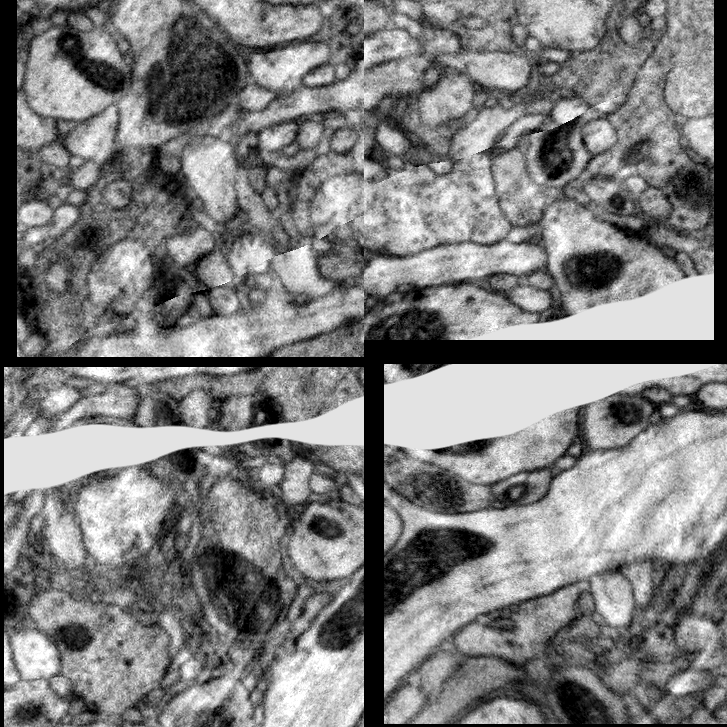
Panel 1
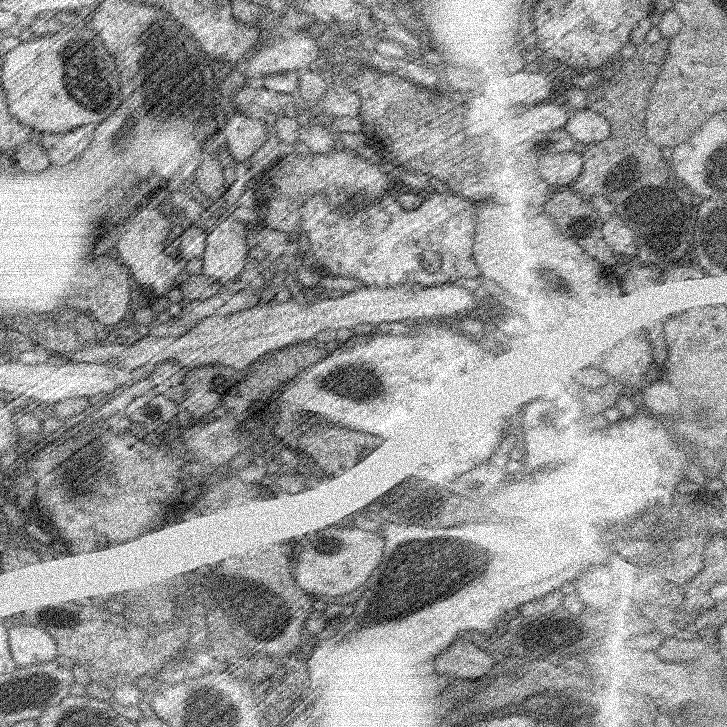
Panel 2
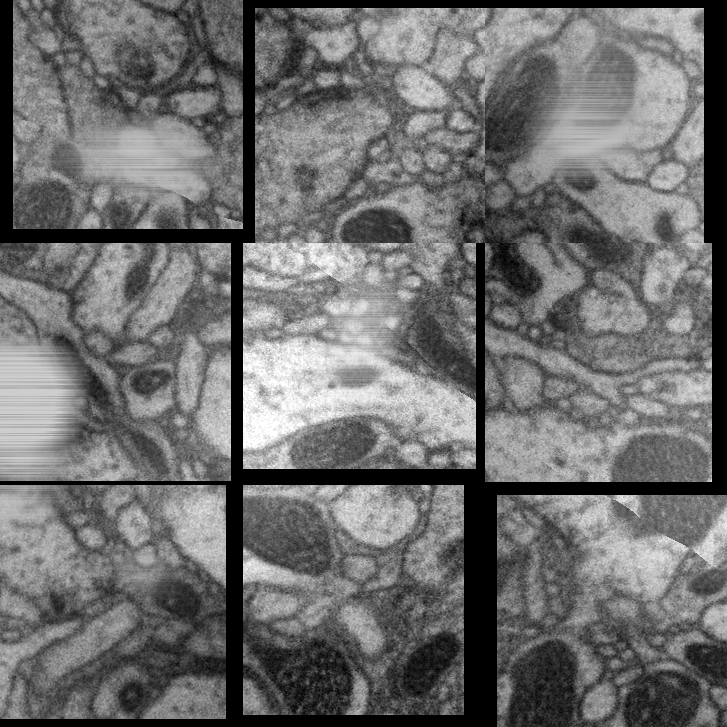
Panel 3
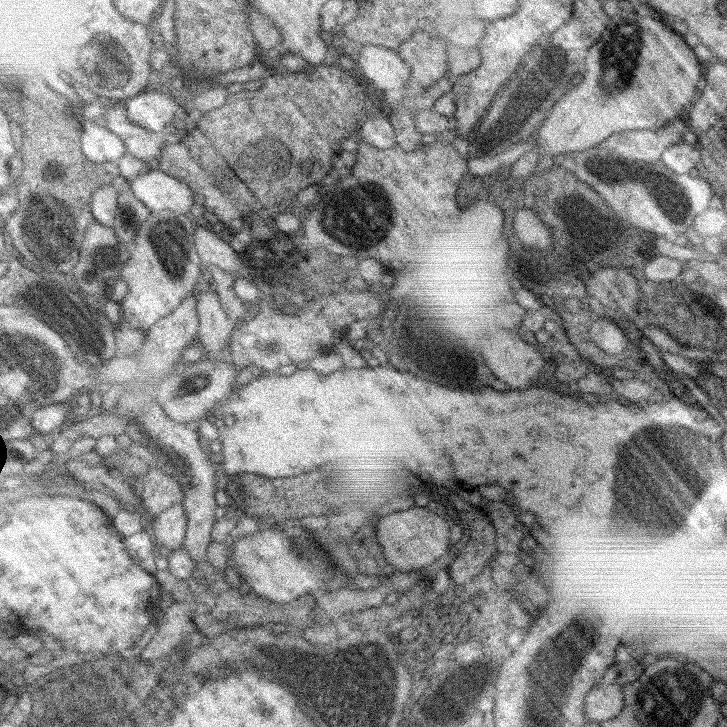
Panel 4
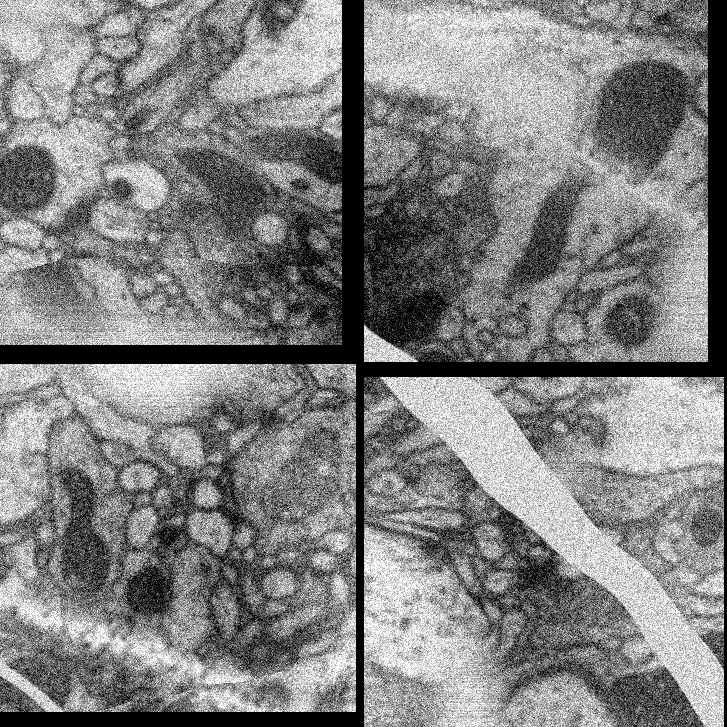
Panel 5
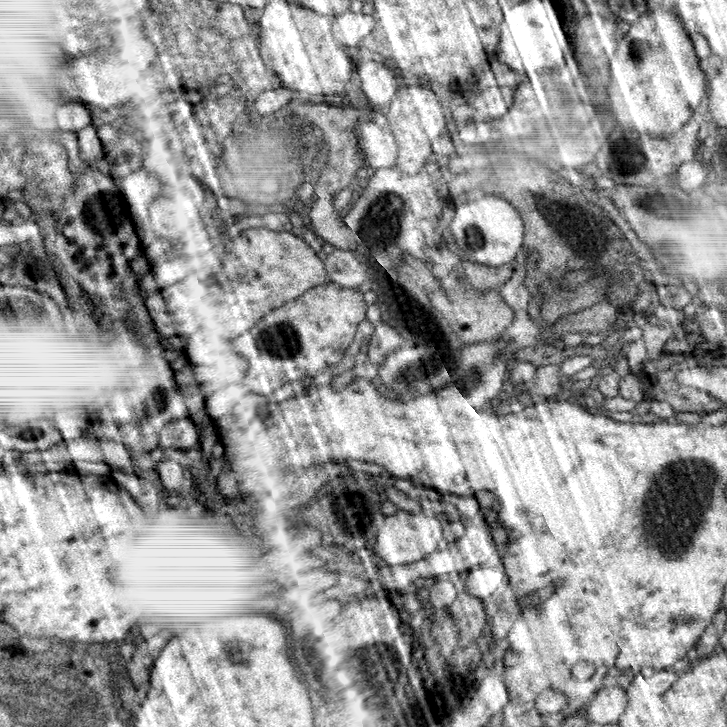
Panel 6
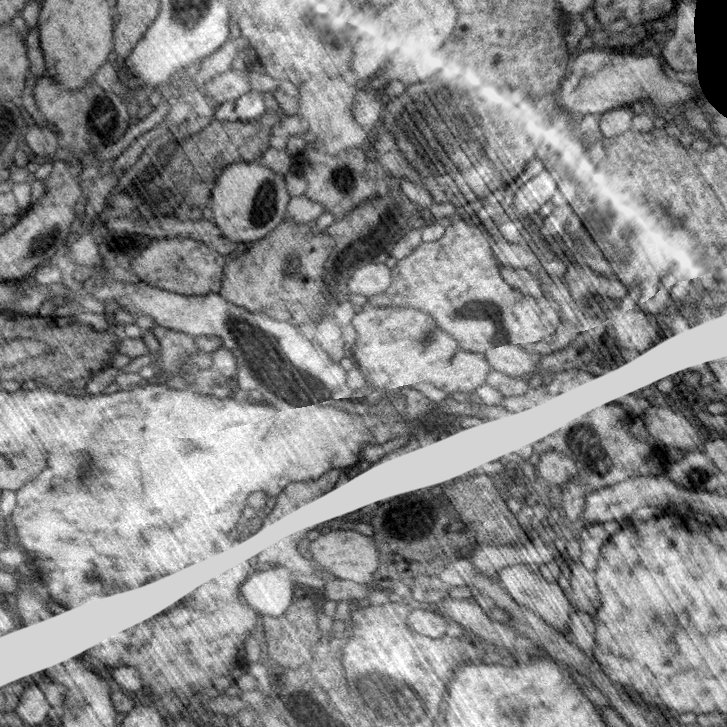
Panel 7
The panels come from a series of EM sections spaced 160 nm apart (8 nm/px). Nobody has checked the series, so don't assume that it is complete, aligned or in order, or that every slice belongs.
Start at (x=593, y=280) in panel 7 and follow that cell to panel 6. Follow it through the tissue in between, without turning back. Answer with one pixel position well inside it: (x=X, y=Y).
(x=261, y=270)

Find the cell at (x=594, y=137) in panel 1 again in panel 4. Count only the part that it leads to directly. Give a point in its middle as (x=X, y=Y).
(x=159, y=192)

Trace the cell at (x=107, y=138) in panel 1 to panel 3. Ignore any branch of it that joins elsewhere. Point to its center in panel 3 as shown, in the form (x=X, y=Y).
(x=629, y=166)

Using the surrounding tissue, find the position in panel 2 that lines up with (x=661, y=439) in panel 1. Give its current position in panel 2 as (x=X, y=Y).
(x=605, y=439)

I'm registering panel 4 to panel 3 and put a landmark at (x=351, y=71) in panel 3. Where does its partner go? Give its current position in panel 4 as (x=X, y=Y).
(x=324, y=55)

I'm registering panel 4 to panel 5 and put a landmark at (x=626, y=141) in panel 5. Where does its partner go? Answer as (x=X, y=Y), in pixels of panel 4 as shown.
(x=649, y=504)

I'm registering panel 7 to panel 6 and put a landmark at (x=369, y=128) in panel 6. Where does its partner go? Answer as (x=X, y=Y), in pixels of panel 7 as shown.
(x=364, y=110)

